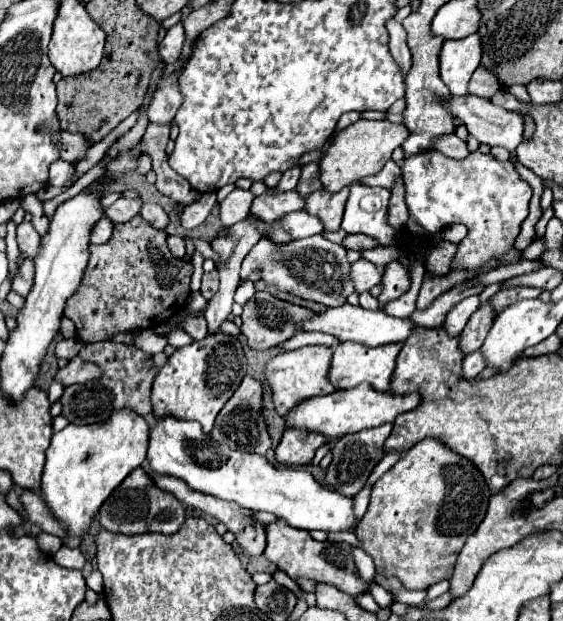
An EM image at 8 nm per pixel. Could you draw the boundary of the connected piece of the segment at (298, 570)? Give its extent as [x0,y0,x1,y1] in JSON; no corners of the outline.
[265,521,369,597]

